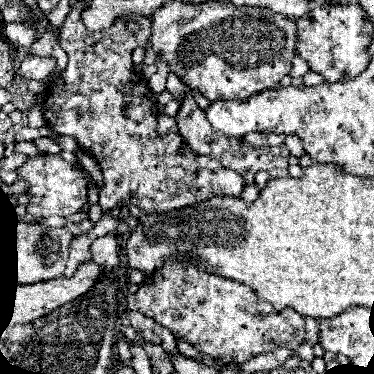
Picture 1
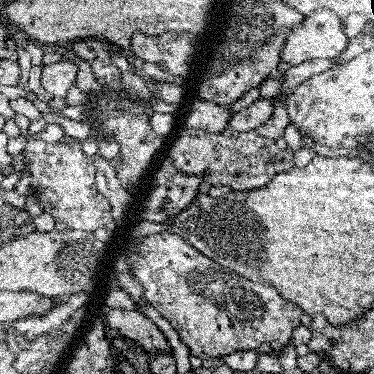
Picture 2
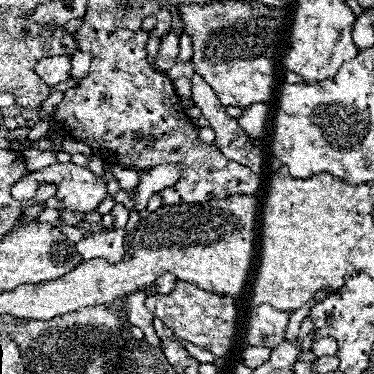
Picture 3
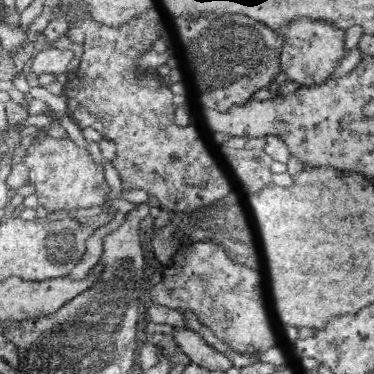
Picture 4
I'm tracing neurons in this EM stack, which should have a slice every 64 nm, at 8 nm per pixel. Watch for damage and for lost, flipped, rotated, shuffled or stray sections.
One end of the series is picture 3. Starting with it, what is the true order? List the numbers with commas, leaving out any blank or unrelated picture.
3, 1, 4, 2

